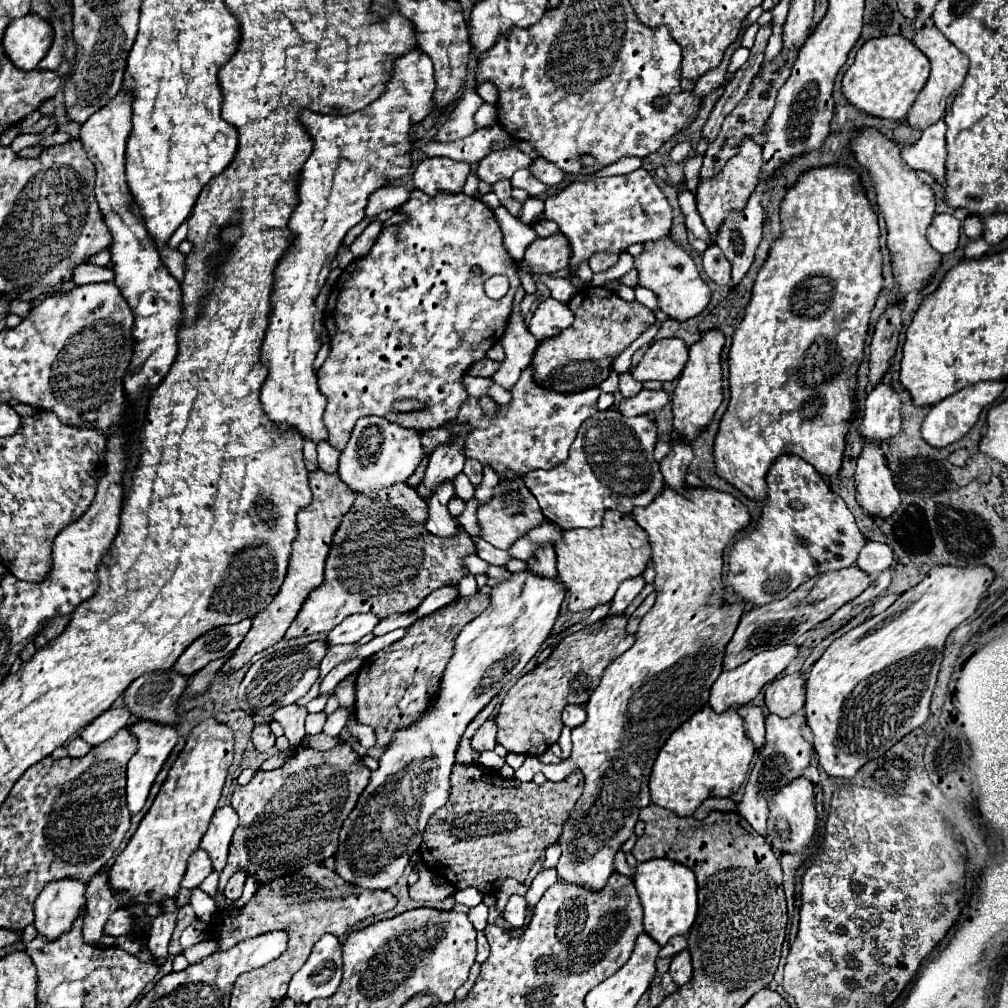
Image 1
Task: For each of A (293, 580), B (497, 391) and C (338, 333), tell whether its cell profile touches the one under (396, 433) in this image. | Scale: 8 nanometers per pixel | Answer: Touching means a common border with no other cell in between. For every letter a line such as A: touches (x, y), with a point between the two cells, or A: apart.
A: touches (345, 484)
B: apart
C: touches (381, 417)

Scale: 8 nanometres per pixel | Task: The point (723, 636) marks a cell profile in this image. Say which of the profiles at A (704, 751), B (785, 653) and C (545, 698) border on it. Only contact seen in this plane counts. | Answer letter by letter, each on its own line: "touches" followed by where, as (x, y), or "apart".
A: touches (661, 748)
B: touches (711, 686)
C: touches (606, 667)

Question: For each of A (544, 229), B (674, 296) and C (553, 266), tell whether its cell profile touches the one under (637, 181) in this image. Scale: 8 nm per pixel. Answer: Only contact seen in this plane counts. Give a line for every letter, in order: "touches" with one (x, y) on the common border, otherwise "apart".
A: touches (552, 220)
B: touches (656, 240)
C: touches (569, 246)

